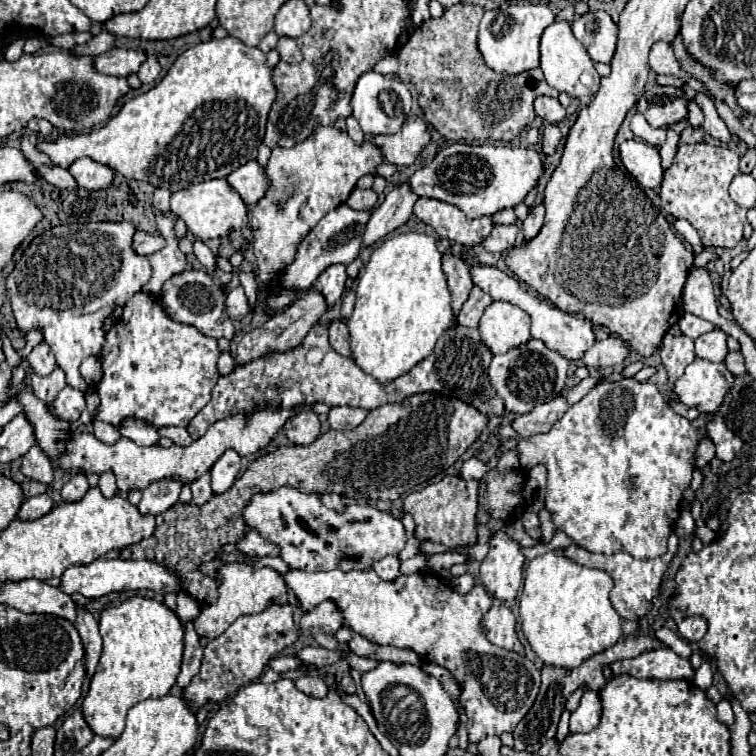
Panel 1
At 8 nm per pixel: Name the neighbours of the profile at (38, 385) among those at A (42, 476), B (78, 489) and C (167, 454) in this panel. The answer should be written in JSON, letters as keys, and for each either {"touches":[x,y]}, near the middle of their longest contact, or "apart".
{"A":"apart","B":"apart","C":{"touches":[42,401]}}

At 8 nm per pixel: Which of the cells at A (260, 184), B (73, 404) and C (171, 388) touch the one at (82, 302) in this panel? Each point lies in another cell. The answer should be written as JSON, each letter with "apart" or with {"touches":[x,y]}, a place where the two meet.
{"A":"apart","B":{"touches":[75,388]},"C":{"touches":[144,285]}}

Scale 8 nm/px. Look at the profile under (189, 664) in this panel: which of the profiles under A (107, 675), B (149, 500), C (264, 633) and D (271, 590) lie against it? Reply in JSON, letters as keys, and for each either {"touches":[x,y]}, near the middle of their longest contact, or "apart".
{"A":{"touches":[182,653]},"B":"apart","C":{"touches":[197,672]},"D":{"touches":[195,629]}}

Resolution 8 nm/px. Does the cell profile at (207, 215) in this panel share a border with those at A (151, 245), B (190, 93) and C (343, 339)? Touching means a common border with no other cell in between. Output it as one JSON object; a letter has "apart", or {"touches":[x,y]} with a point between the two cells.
{"A":"apart","B":{"touches":[198,183]},"C":"apart"}

